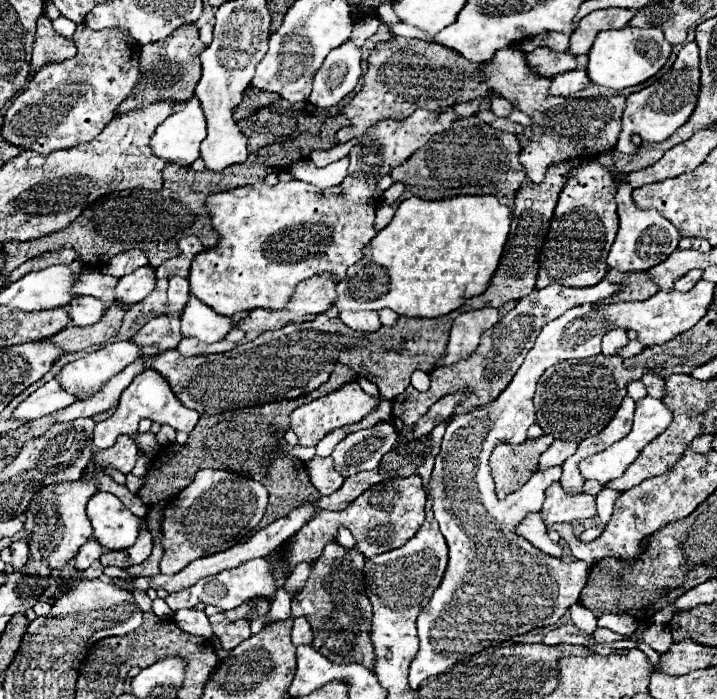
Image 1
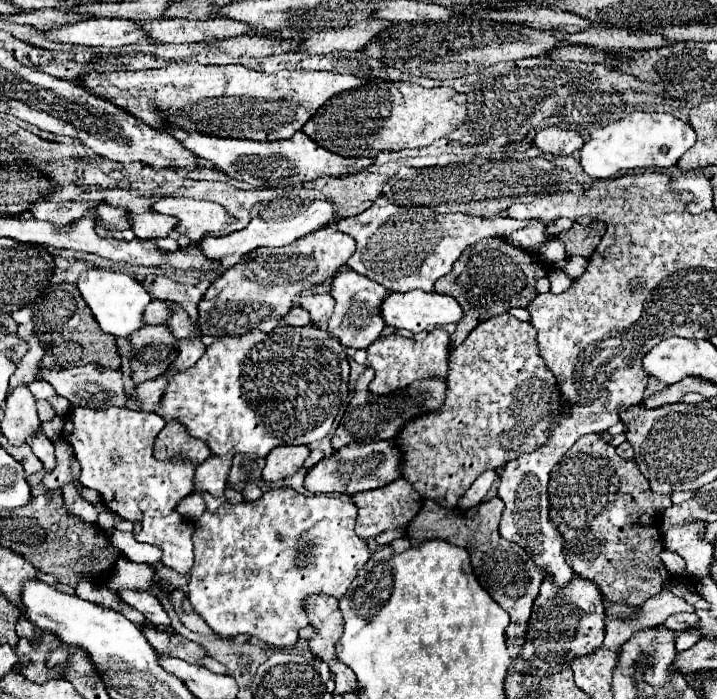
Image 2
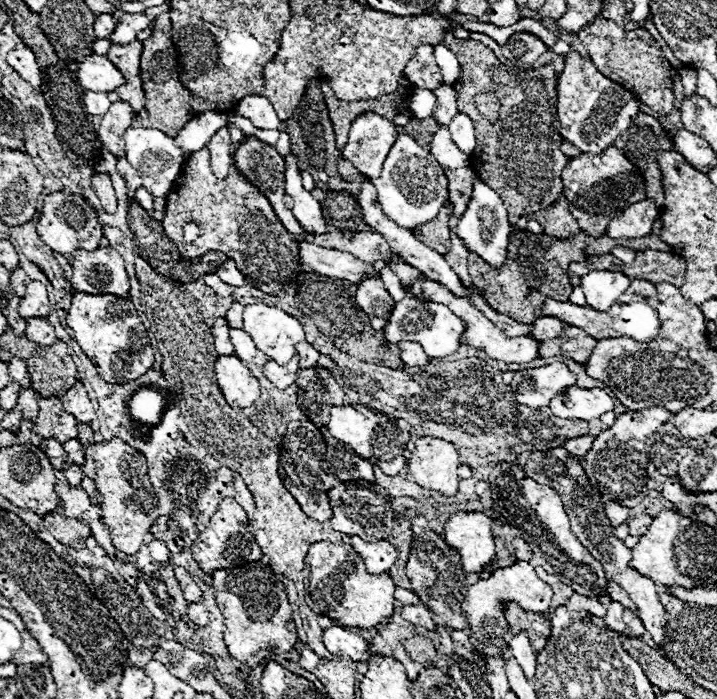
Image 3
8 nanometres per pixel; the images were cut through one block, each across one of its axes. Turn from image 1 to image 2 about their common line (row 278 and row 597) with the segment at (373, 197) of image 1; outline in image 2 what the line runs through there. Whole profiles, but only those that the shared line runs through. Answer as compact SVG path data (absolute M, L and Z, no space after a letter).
M290 488L268 490L254 504L242 502L232 506L224 502L214 514L204 512L192 536L196 560L190 570L188 600L194 612L200 614L220 638L248 634L276 648L294 646L298 630L308 624L302 600L312 594L342 598L358 570L370 558L366 542L354 532L356 512L358 508L346 496L302 496Z

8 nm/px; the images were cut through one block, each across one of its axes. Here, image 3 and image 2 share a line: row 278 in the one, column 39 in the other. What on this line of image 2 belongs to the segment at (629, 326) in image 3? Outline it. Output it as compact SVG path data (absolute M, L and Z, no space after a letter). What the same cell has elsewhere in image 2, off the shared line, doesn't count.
M20 617L18 622L16 622L16 634L20 638L26 638L30 644L38 644L38 638L40 638L40 634L36 632L33 624L28 622L24 617Z

